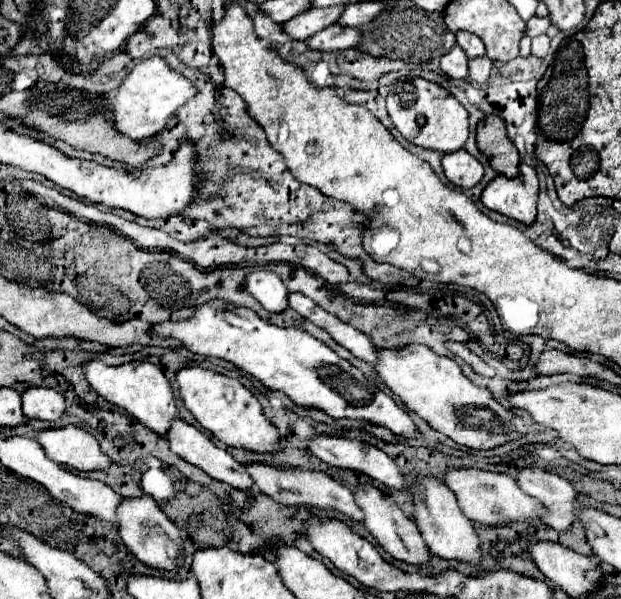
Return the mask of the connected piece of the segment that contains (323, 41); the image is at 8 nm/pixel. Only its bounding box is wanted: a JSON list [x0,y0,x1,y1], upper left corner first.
[306,24,360,52]

